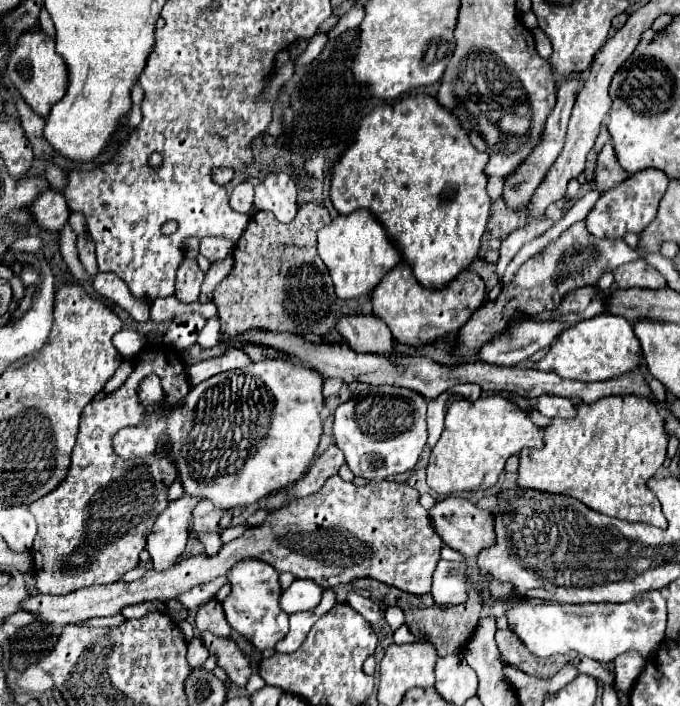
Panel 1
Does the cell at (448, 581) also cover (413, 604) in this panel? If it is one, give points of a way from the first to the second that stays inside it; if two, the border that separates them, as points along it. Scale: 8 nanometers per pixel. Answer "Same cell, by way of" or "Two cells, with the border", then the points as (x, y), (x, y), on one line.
Two cells, with the border (431, 592), (436, 603), (459, 605), (466, 601), (467, 590), (471, 586)

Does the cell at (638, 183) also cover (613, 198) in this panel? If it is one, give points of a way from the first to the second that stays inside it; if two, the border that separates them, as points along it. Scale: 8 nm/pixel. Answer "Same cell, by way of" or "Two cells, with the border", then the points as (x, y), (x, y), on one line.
Same cell, by way of (625, 187)

